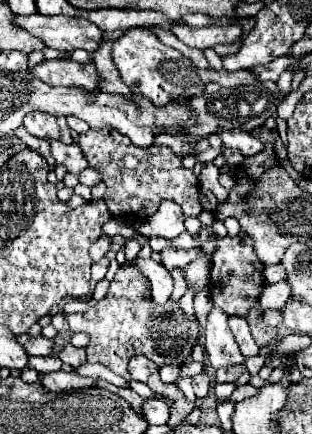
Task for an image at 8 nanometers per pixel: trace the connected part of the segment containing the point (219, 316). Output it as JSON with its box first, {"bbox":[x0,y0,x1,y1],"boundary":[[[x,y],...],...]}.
{"bbox":[205,307,245,369],"boundary":[[[213,307],[213,311],[207,317],[205,325],[205,351],[207,351],[207,363],[213,369],[229,367],[229,365],[243,365],[245,357],[241,355],[237,341],[229,329],[227,315]]]}

